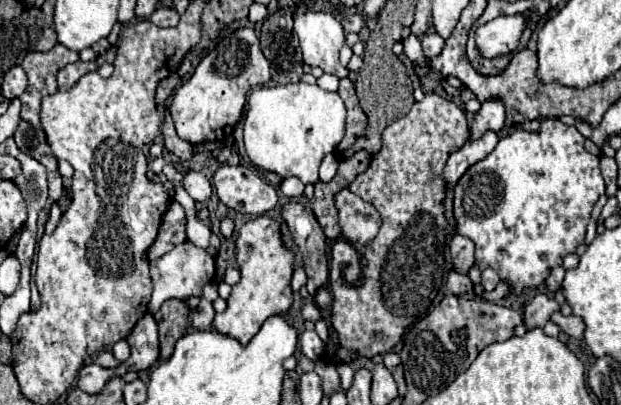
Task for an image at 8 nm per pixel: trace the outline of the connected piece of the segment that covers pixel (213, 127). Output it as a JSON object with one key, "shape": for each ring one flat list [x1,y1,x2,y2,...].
{"shape":[[242,27,226,35,198,63,192,77,172,95,170,115,178,137,192,145,228,139,242,117,246,93,254,87,254,83,268,83,270,79,270,63,260,49,254,29]]}

